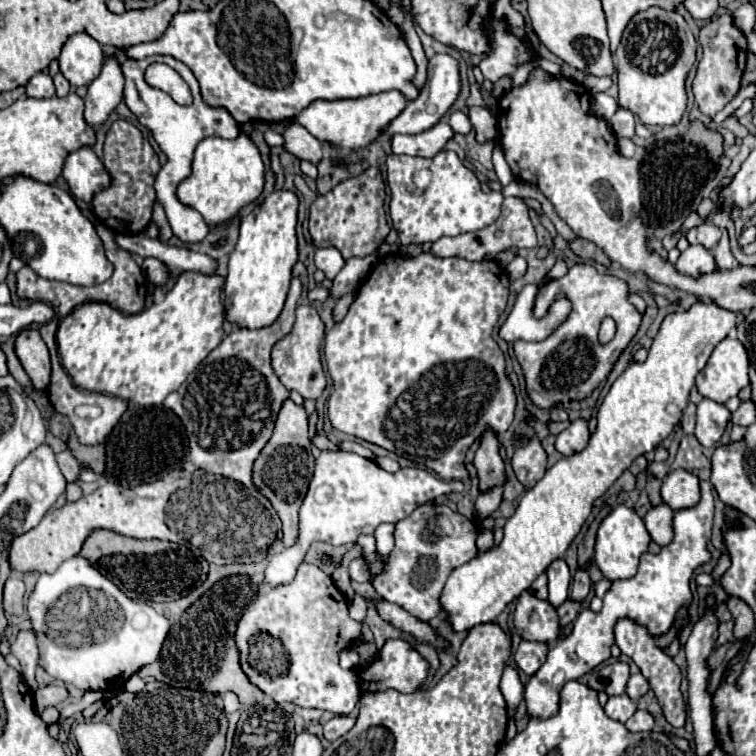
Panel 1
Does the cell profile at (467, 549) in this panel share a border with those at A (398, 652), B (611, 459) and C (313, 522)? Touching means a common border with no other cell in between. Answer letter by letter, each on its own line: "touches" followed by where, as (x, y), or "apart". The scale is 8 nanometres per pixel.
A: apart
B: touches (450, 574)
C: touches (414, 509)

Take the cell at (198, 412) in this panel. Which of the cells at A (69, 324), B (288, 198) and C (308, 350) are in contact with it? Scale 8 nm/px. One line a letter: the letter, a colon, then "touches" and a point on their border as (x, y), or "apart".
A: touches (195, 369)
B: touches (278, 316)
C: touches (274, 345)

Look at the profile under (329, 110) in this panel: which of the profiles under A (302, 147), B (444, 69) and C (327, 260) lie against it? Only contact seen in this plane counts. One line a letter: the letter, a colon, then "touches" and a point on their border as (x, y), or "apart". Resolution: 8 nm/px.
A: touches (308, 131)
B: touches (392, 118)
C: apart

